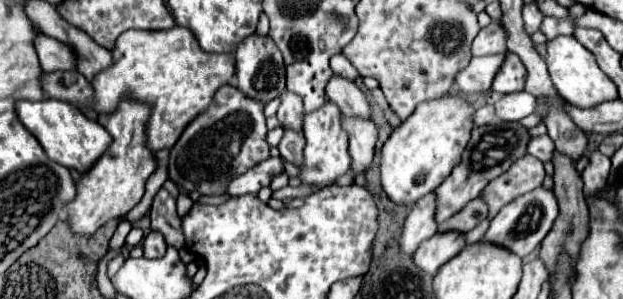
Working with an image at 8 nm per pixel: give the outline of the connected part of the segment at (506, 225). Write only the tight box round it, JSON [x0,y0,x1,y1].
[480,187,558,257]

